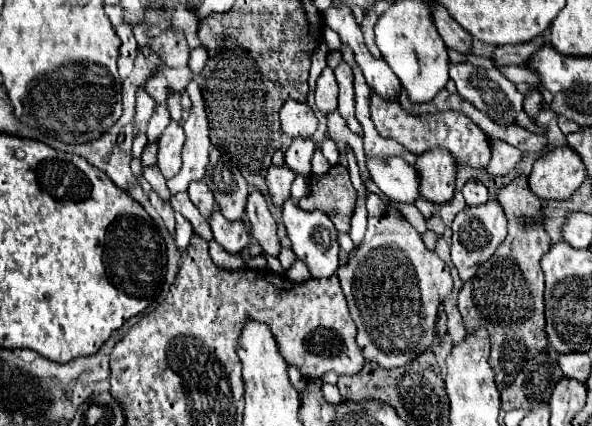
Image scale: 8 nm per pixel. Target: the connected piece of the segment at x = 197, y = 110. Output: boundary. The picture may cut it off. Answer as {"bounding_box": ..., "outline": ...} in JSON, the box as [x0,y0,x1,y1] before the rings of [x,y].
{"bounding_box":[167,81,211,191],"outline":[[[191,81],[185,87],[185,93],[191,97],[189,117],[187,121],[183,121],[187,141],[183,145],[183,167],[173,179],[167,181],[167,187],[171,191],[187,191],[189,183],[201,181],[205,177],[205,169],[209,163],[211,141],[209,141],[209,125],[201,87],[195,81]]]}

